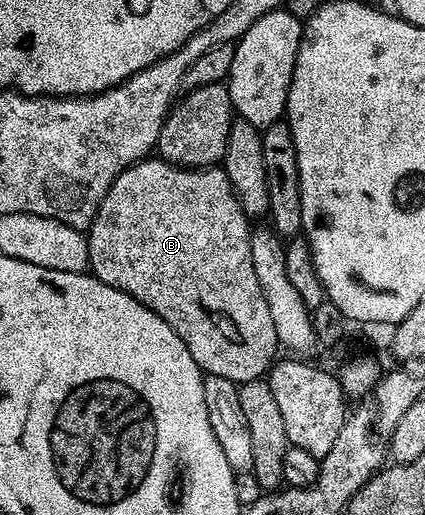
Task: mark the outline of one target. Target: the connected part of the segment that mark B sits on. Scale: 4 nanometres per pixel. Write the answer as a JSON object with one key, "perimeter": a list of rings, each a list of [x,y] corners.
{"perimeter":[[[144,159],[135,165],[130,165],[125,171],[117,175],[117,179],[109,187],[97,215],[93,219],[91,228],[86,230],[85,236],[89,247],[90,272],[97,279],[109,283],[109,287],[117,287],[133,299],[137,299],[145,307],[152,309],[189,347],[189,355],[199,364],[199,368],[204,374],[222,375],[224,379],[229,379],[236,383],[244,381],[258,381],[270,370],[281,346],[277,339],[277,327],[273,327],[273,319],[269,316],[269,303],[265,303],[265,295],[261,291],[261,283],[257,283],[257,275],[253,271],[253,255],[251,254],[251,230],[249,218],[244,213],[237,195],[227,178],[227,172],[222,167],[212,167],[209,169],[185,169],[177,165],[171,165],[162,159]]]}

